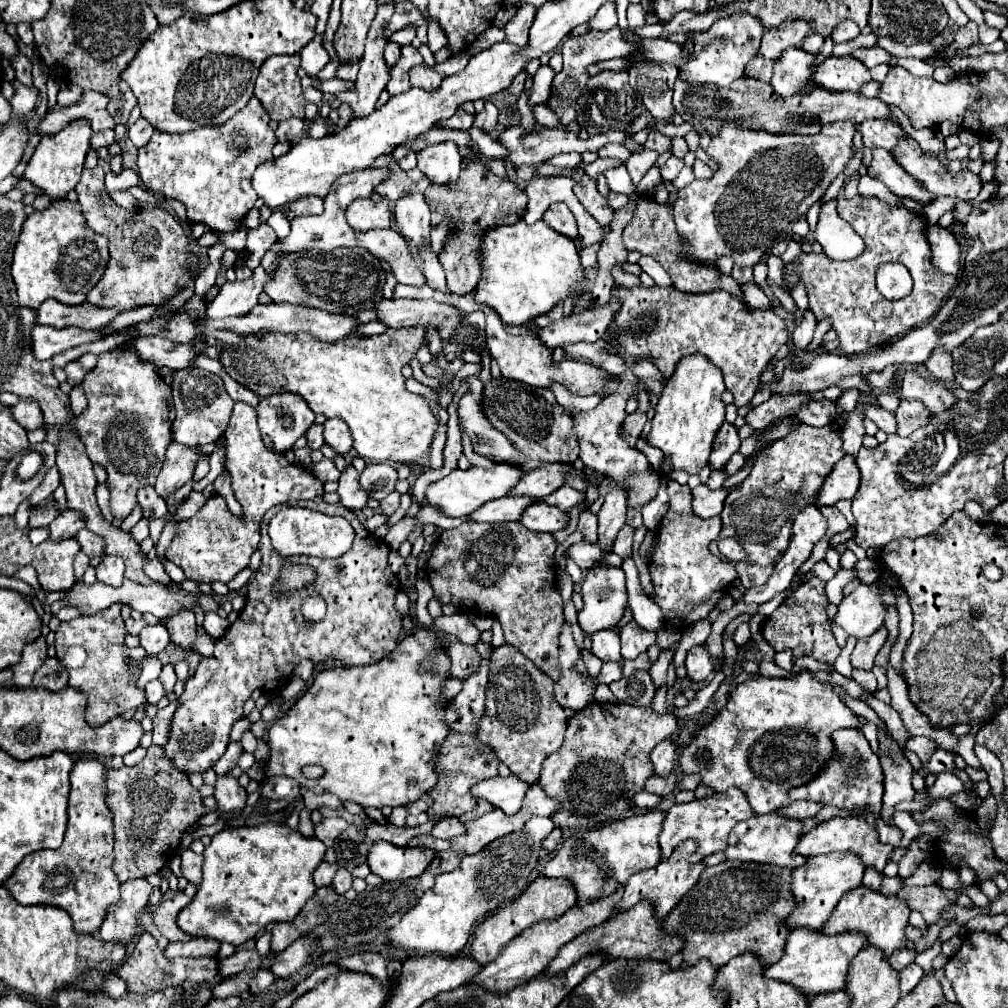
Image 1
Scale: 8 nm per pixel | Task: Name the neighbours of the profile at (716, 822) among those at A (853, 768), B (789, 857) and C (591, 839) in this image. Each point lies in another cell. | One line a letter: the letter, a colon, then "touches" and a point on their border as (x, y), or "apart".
A: apart
B: touches (734, 827)
C: touches (658, 837)

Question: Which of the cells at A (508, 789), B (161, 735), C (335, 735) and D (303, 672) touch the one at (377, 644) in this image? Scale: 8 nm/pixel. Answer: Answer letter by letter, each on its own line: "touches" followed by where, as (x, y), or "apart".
A: apart
B: touches (171, 724)
C: touches (361, 665)
D: touches (302, 660)

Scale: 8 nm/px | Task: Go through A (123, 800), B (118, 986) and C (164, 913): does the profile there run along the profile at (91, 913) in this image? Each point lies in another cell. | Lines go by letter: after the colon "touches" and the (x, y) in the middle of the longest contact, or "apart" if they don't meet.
A: touches (113, 827)
B: apart
C: apart

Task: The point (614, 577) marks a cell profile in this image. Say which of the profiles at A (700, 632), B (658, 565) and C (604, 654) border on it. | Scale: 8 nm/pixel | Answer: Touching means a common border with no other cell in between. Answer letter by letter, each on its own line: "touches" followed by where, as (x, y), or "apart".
A: apart
B: apart
C: touches (602, 629)

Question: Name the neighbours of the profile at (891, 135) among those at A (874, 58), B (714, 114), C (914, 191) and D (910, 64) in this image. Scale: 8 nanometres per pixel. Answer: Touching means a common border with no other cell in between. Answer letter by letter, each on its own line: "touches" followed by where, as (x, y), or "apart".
A: apart
B: touches (888, 120)
C: touches (883, 148)
D: apart

